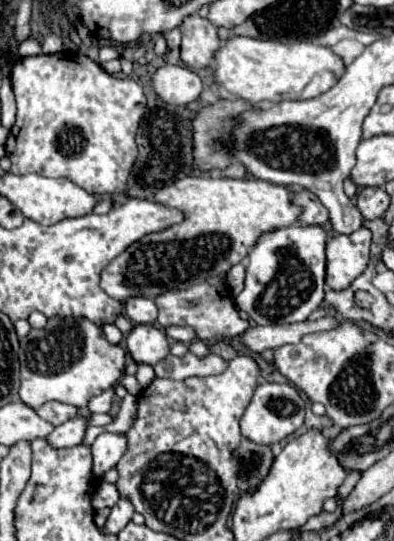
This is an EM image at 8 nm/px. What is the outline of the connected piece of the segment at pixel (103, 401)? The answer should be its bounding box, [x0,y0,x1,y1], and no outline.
[87,389,115,413]

